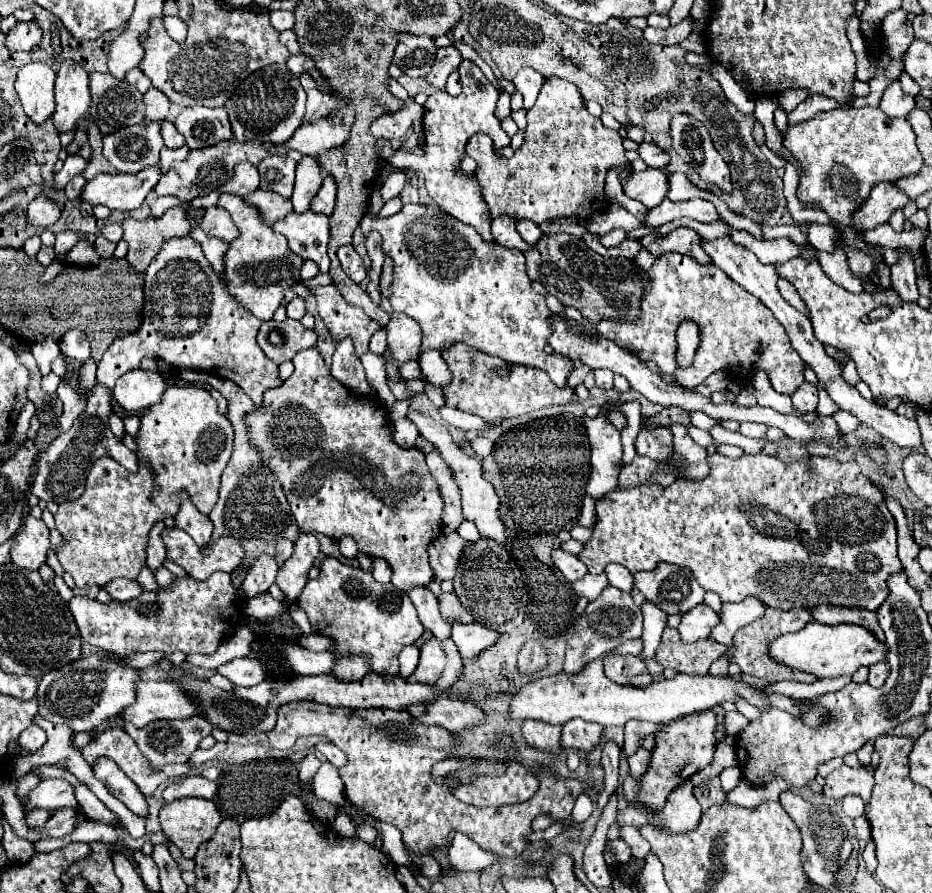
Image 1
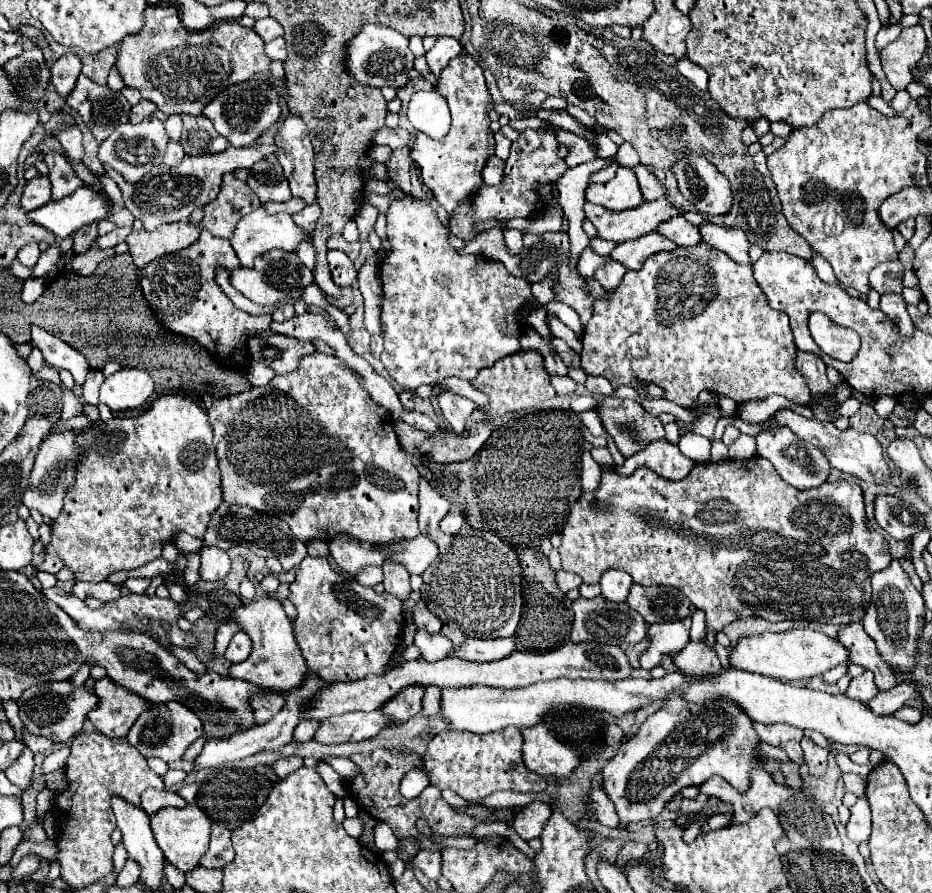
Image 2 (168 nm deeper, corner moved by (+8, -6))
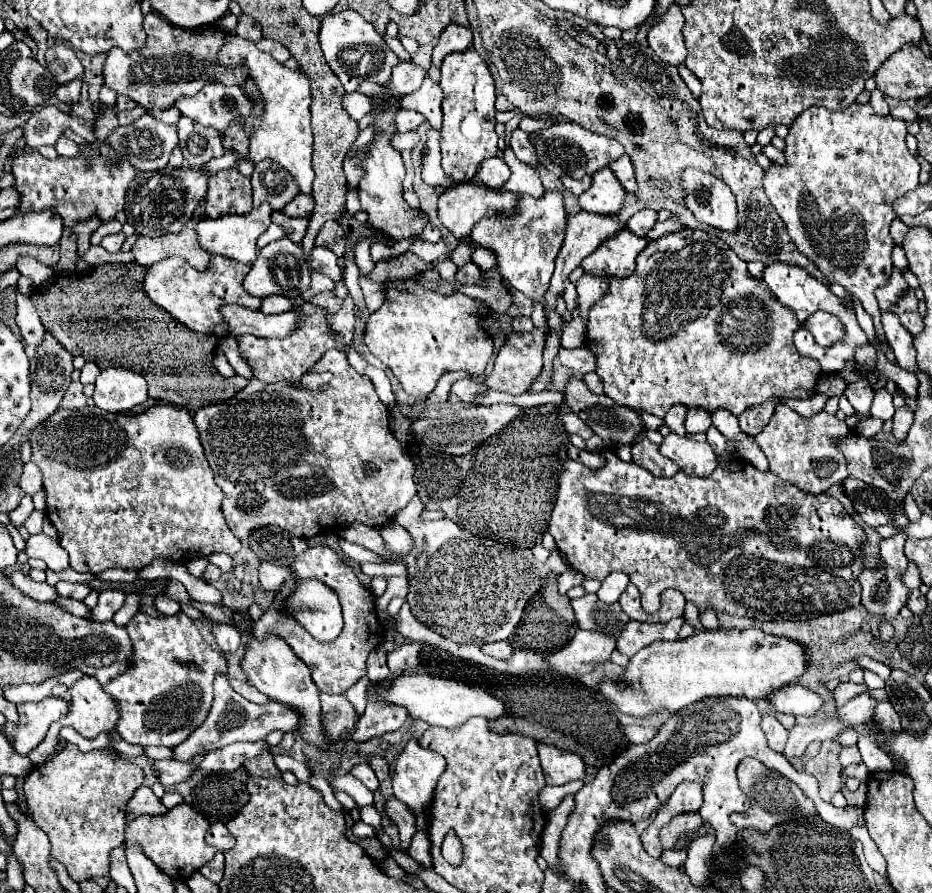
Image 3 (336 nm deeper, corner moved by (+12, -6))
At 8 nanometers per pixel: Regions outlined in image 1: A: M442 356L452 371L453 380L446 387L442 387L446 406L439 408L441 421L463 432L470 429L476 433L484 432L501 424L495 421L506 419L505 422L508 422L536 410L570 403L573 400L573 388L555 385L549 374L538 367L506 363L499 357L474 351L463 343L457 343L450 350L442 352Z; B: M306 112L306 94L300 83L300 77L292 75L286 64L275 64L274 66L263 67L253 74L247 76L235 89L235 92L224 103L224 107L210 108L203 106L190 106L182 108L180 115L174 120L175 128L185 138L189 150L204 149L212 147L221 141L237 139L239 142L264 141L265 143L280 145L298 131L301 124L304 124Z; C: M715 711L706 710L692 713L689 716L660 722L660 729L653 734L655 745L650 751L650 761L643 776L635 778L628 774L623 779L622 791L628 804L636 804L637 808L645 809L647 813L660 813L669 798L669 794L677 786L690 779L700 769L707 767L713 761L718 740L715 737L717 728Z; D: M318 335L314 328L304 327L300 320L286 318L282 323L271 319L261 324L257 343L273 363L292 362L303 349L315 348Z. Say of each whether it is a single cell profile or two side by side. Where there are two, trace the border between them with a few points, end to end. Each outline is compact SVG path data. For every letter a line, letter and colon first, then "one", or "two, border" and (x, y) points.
A: two, border (446, 406), (470, 412), (493, 425)
B: two, border (224, 107), (223, 109), (226, 112), (234, 137)
C: one
D: one

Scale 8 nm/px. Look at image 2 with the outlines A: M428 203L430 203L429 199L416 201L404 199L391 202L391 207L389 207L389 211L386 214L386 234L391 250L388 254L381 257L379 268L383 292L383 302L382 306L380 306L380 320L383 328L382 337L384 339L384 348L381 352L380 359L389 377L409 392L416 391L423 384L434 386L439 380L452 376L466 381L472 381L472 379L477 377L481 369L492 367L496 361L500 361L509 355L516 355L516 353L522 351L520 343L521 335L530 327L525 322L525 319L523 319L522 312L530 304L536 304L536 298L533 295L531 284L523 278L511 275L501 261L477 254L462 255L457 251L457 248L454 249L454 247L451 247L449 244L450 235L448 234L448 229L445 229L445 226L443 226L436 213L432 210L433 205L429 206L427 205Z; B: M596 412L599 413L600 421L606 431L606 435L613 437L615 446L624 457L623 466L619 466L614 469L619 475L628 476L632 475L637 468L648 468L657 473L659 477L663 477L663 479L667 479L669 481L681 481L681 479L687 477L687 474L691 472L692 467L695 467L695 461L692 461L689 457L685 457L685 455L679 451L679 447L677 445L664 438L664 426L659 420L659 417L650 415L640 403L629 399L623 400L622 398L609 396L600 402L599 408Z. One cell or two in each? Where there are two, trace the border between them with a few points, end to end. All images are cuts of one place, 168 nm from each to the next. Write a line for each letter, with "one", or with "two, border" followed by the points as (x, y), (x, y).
A: one
B: two, border (663, 438), (654, 440), (624, 460)

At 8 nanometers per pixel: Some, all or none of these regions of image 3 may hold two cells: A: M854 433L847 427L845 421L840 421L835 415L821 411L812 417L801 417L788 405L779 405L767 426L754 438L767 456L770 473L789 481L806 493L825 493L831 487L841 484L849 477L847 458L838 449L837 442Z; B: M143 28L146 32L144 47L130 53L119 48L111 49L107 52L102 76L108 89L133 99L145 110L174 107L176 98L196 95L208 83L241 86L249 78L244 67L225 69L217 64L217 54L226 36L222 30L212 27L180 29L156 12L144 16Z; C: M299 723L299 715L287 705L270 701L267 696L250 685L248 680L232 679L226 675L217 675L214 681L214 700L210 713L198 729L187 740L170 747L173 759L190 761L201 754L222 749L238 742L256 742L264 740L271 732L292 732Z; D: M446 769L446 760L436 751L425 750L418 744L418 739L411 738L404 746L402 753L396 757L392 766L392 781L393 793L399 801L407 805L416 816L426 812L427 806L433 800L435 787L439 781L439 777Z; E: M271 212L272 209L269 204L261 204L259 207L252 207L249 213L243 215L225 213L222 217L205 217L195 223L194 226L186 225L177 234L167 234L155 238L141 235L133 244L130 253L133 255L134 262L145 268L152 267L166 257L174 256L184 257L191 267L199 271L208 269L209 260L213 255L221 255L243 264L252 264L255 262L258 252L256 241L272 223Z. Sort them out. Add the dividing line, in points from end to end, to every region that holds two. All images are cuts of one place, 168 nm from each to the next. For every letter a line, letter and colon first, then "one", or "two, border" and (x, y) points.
A: one
B: one
C: two, border (228, 679), (228, 683), (249, 700), (258, 703), (269, 701)
D: one
E: two, border (194, 226), (196, 241), (211, 256)

